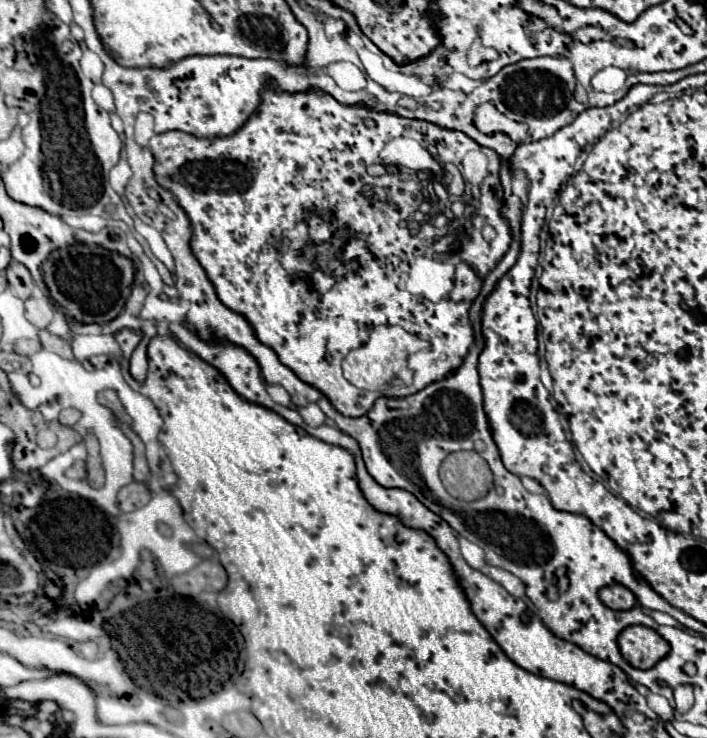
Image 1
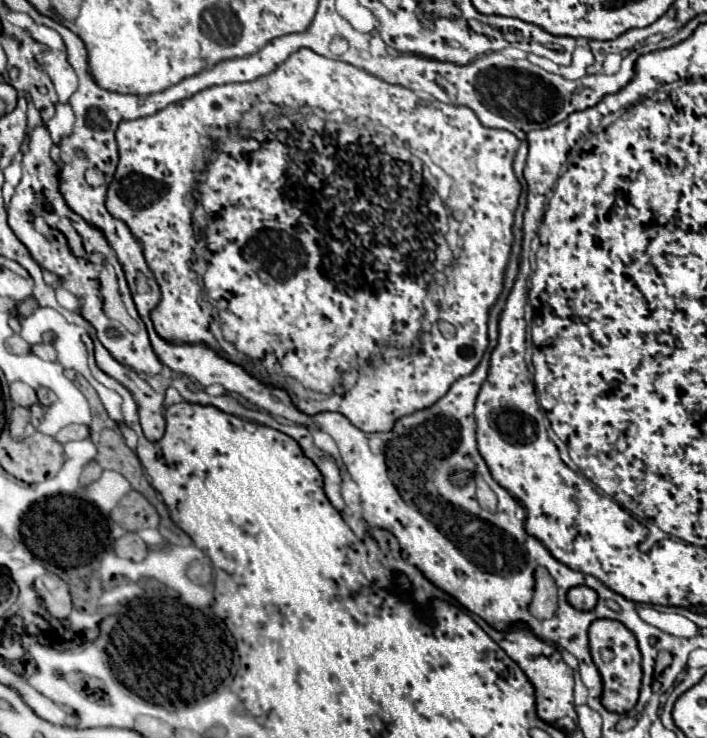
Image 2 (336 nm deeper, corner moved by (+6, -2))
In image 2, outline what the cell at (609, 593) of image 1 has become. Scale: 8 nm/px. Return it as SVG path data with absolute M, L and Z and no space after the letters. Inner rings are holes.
M573 587L573 589L567 593L567 599L569 599L569 603L571 603L575 609L591 611L591 609L597 605L599 595L597 595L591 587Z

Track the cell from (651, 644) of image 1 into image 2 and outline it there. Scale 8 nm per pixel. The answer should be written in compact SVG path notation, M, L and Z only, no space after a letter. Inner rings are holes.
M597 619L589 627L589 645L591 645L593 661L601 673L601 679L603 679L603 705L615 713L631 711L637 703L639 689L641 689L641 677L643 677L641 651L637 647L635 635L619 621ZM605 649L609 651L607 655L603 655Z

